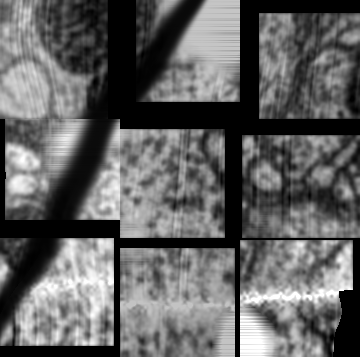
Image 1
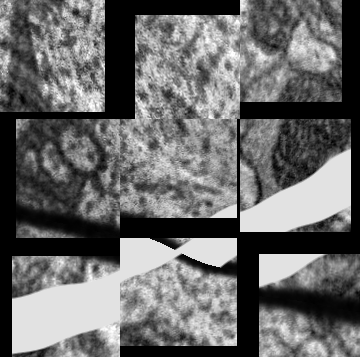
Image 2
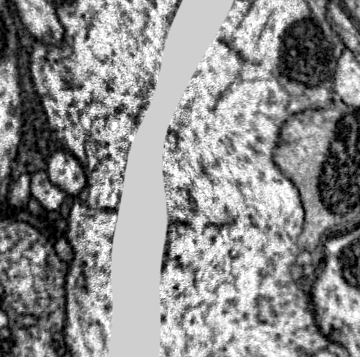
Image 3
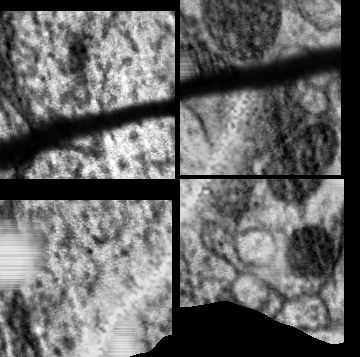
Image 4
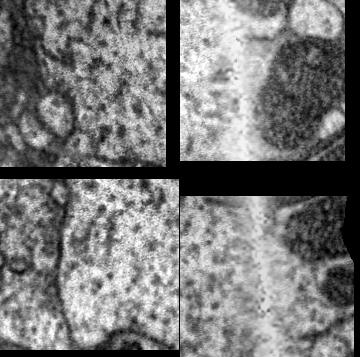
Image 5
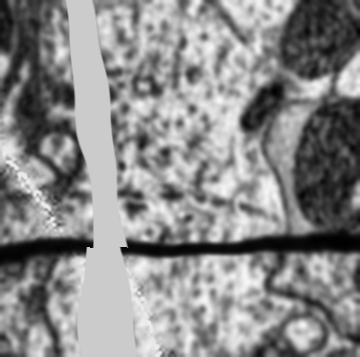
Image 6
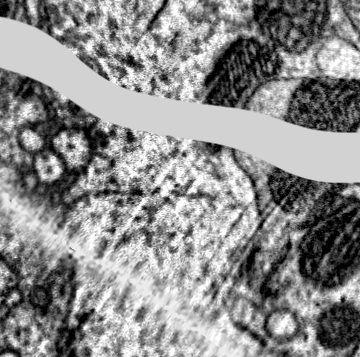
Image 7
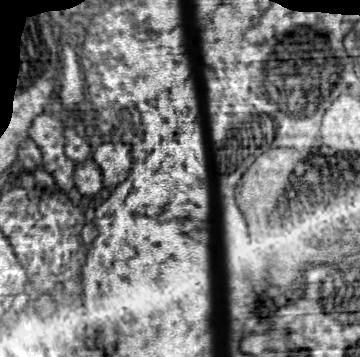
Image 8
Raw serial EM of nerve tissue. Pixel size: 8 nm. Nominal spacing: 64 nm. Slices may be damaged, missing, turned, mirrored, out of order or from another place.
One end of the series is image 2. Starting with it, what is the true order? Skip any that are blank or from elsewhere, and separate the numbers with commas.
2, 3, 5, 6, 8, 7, 4, 1

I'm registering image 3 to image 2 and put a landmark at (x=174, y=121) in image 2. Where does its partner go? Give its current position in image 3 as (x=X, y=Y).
(x=196, y=154)

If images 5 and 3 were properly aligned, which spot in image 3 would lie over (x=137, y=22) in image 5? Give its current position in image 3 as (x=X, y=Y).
(x=138, y=69)

